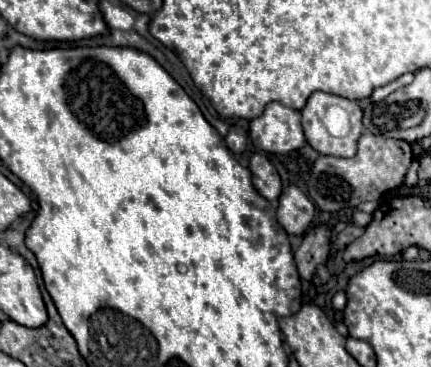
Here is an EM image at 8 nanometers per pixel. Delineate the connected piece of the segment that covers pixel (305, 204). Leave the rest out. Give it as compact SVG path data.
M295 185L283 189L277 207L277 221L289 235L301 237L307 231L313 215L315 215L313 203Z

